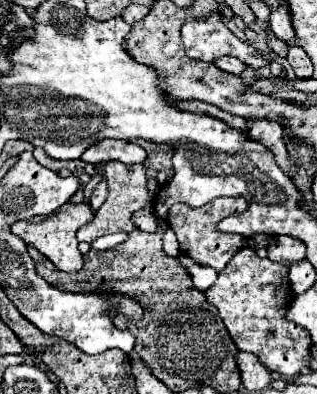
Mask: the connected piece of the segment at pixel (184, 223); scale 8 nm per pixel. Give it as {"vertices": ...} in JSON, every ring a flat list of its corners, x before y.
{"vertices":[[241,196,217,198,217,200,211,200,203,206,199,206,199,208,191,208,181,202,173,204,169,210,169,224,171,224,171,230,177,234,181,254,189,256,191,260,195,260,201,266,211,266,217,272,221,272,225,268,225,264,231,260,231,256,237,254,245,246,245,238,239,234,223,234,217,230,217,224,231,214,245,212,247,208,249,208,249,204]]}

